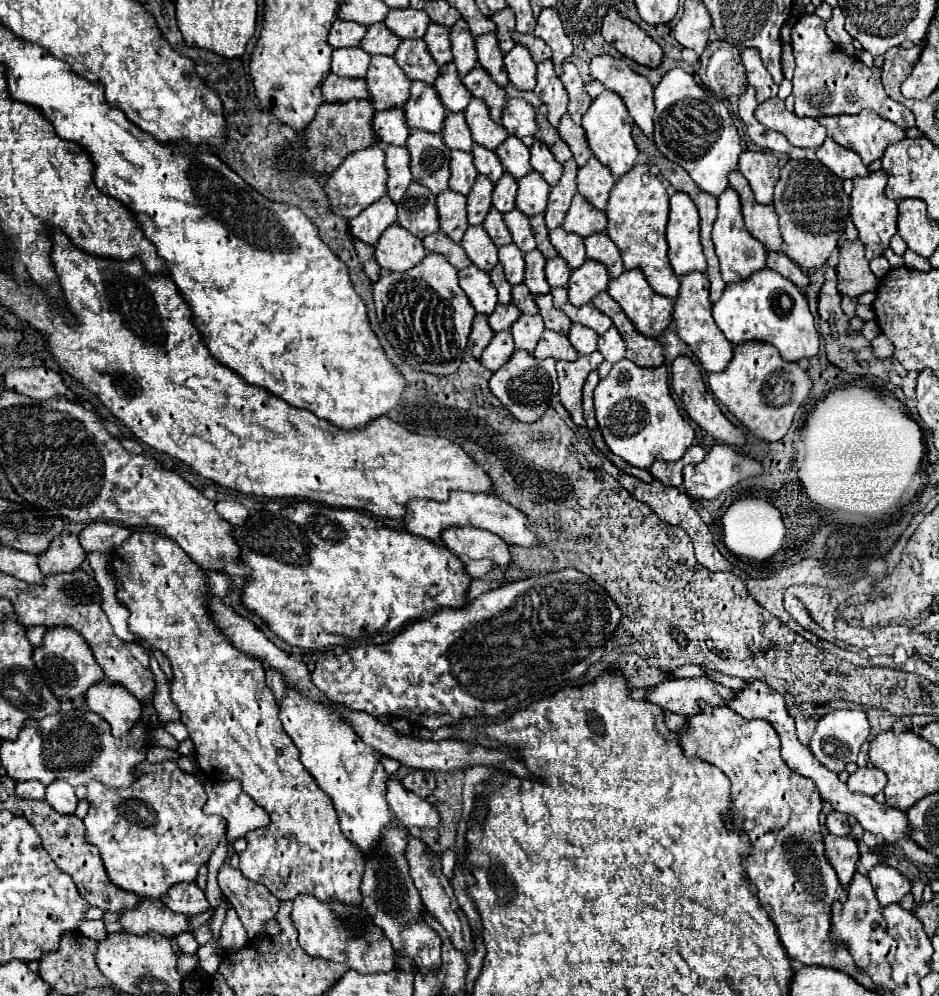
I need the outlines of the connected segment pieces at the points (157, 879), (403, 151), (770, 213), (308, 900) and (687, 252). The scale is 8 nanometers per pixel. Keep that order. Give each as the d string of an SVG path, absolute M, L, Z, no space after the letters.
M175 761L139 765L137 779L131 787L125 789L109 789L103 783L93 781L87 785L87 801L89 813L83 819L87 827L85 839L99 847L109 879L117 887L131 891L139 897L159 899L161 895L165 895L165 891L169 891L169 887L177 883L197 881L199 869L207 863L219 841L225 837L225 819L203 813L203 805L207 801L203 781L195 775L183 773Z
M383 147L385 155L387 155L387 171L389 171L389 179L387 179L387 195L399 203L401 197L405 195L409 183L413 181L411 171L409 171L409 151L407 147Z
M731 171L729 173L729 187L733 187L743 205L743 217L745 217L745 227L757 237L769 251L779 251L781 249L781 231L777 225L777 213L773 205L761 205L753 199L753 191L747 183L747 179L741 175L741 171Z
M297 895L293 901L291 919L299 931L301 947L315 957L345 963L357 973L389 973L395 969L395 951L385 939L385 933L365 915L361 905L341 903L341 901L321 901L313 895Z
M675 191L671 195L667 243L669 243L669 261L675 275L707 269L699 241L699 211L695 203L681 191Z

